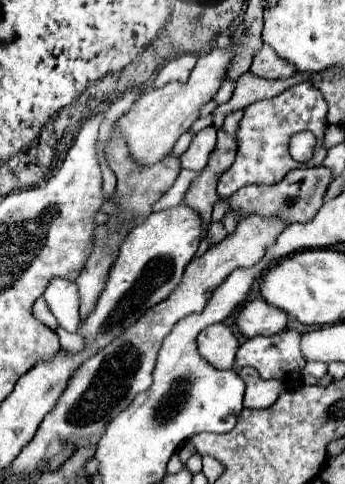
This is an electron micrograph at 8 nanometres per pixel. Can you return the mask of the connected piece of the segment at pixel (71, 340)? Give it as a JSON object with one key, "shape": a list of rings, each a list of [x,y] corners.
{"shape":[[[57,329],[57,335],[59,335],[59,341],[61,341],[61,349],[65,353],[81,353],[83,347],[85,347],[85,341],[79,333],[67,333],[65,329]]]}

